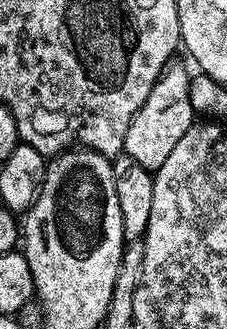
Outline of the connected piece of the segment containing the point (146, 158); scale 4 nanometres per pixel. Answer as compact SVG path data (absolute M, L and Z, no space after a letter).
M170 65L162 74L155 88L151 88L151 96L143 100L143 108L135 112L131 128L127 128L124 153L129 154L139 164L143 164L143 168L154 172L167 161L167 156L171 156L175 144L179 144L179 140L186 135L187 128L195 124L195 111L189 95L191 74L177 65Z

